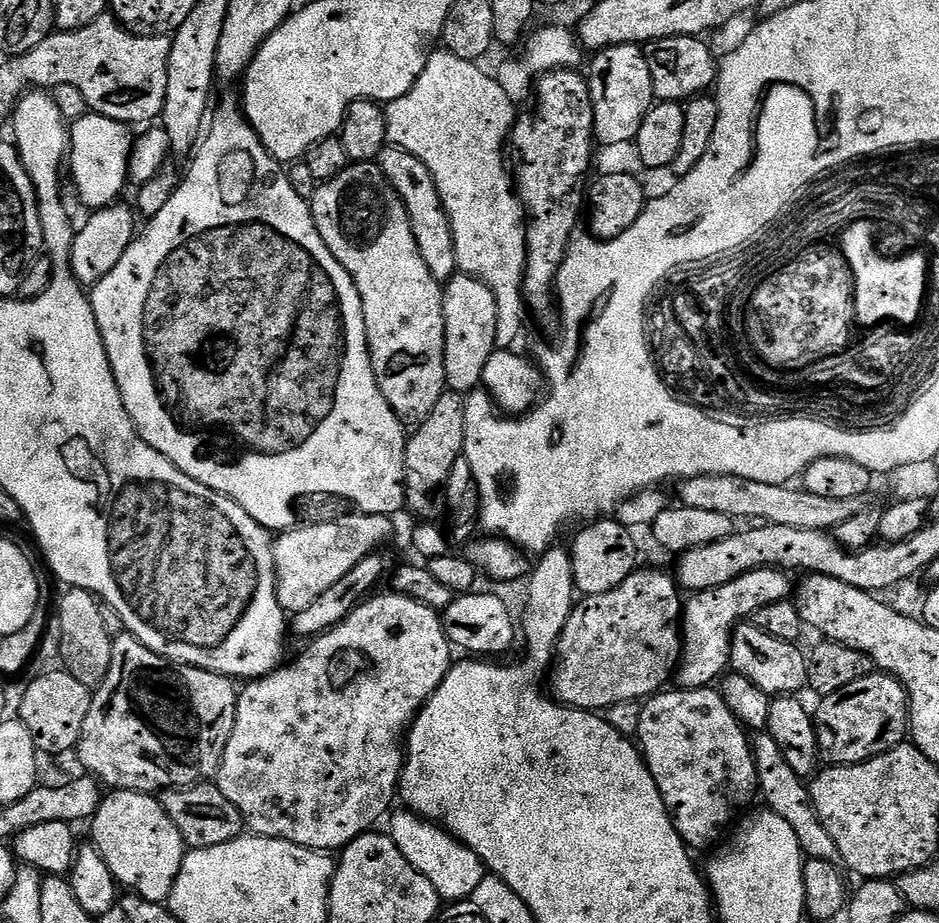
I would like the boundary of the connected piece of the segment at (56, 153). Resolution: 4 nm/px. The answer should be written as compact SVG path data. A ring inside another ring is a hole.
M32 90L21 96L16 111L10 117L10 132L16 135L16 151L20 154L22 166L26 166L26 174L30 174L34 182L37 196L47 198L58 195L60 171L63 168L65 171L65 160L70 152L70 128L58 106L54 106L51 95L44 90Z

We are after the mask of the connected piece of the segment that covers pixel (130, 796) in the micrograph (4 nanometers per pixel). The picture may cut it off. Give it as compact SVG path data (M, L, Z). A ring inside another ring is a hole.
M109 791L100 801L100 808L90 821L92 827L91 843L100 851L110 874L117 885L129 893L146 898L151 904L164 904L174 890L174 882L182 870L186 855L186 845L178 826L170 822L170 814L160 805L155 795L146 792Z

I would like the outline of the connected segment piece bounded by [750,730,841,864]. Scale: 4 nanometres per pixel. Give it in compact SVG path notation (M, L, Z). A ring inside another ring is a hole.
M760 730L751 737L752 757L756 760L756 783L759 795L764 796L767 811L778 814L798 834L800 850L808 858L822 858L826 862L840 864L838 846L834 846L834 838L826 834L826 826L822 826L822 818L818 818L818 810L814 810L814 802L809 785L801 776L794 774L794 769L786 758L782 758L782 750L778 750L778 742L767 730Z

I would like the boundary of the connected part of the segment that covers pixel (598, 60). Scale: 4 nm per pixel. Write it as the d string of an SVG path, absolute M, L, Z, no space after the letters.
M638 44L610 46L595 53L591 59L586 79L592 95L595 143L604 148L631 145L638 130L642 130L642 118L646 118L654 103L654 82L650 78L650 65L646 63L644 49Z

